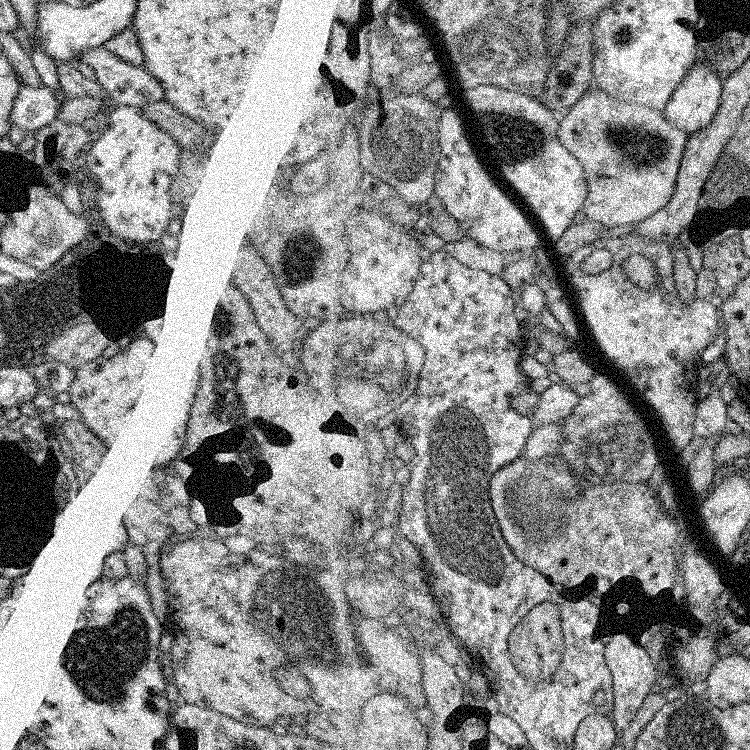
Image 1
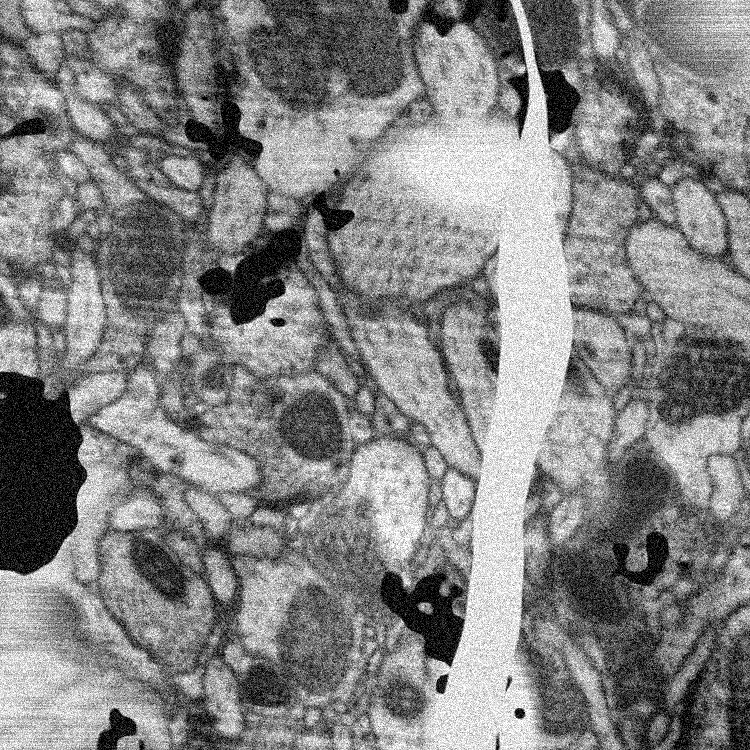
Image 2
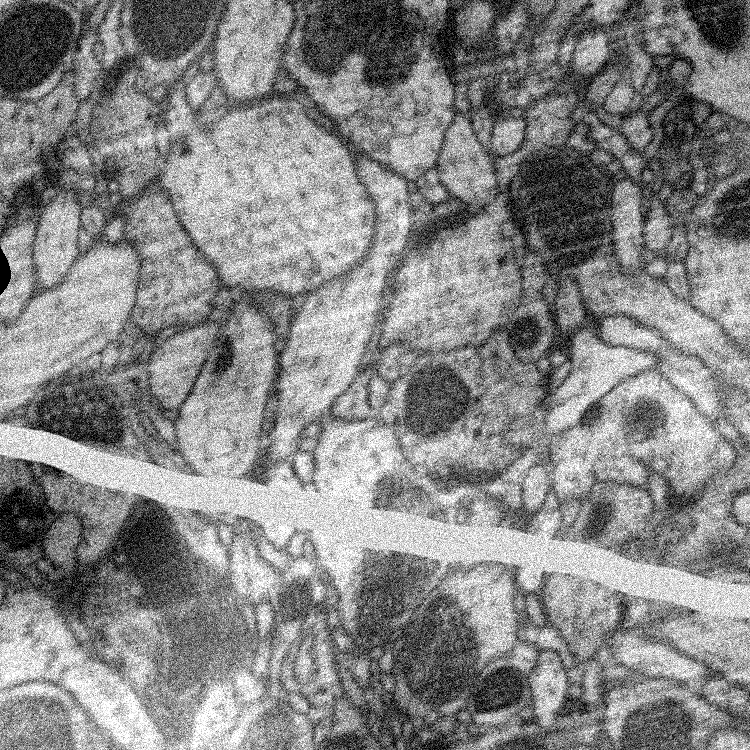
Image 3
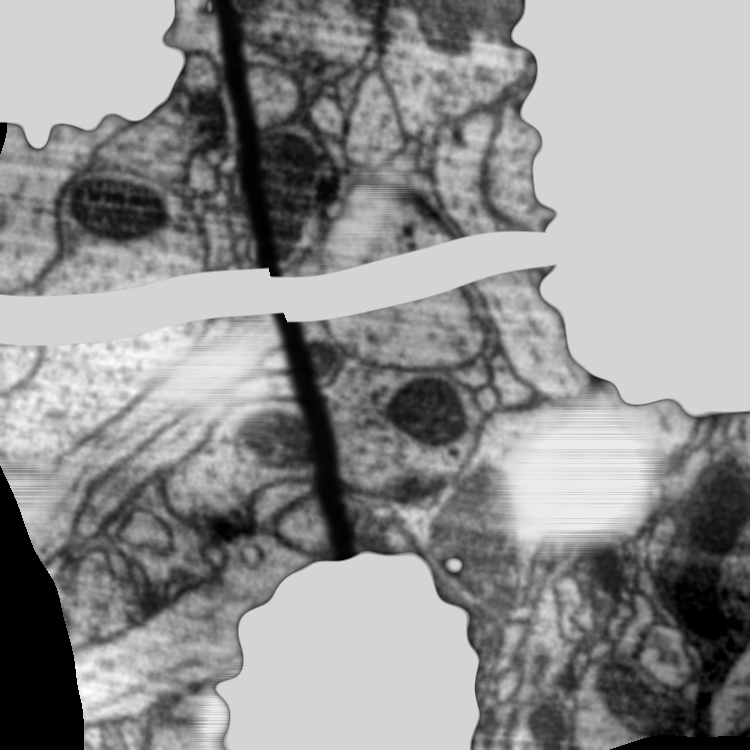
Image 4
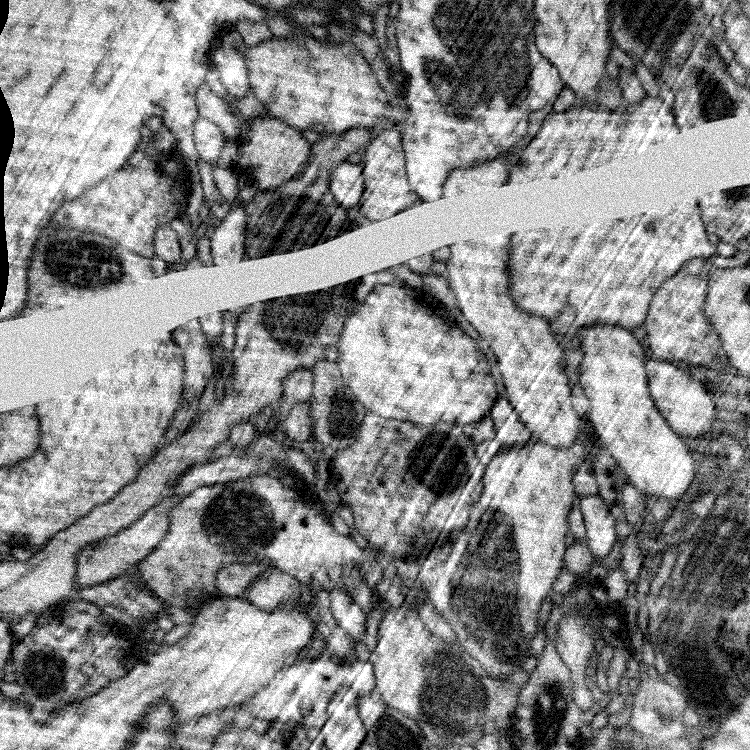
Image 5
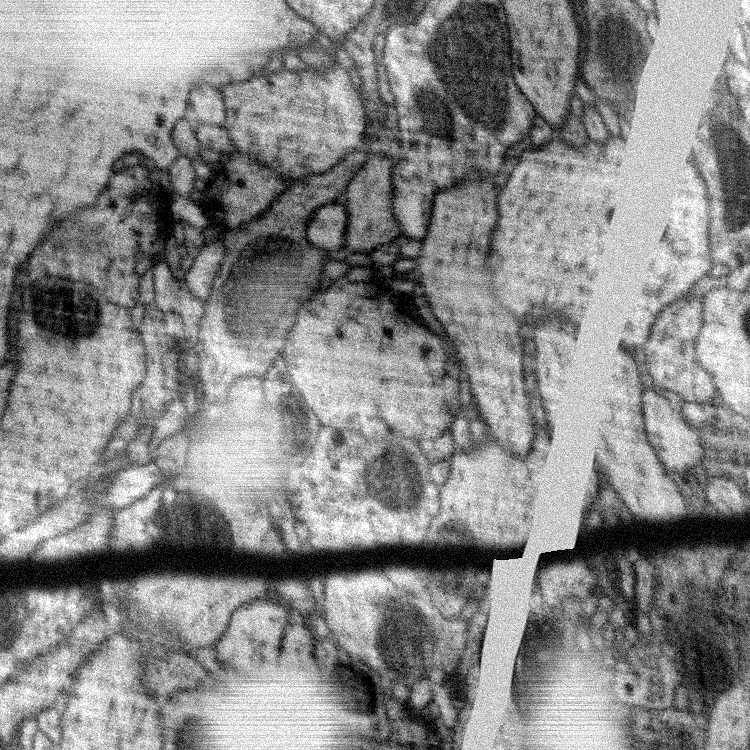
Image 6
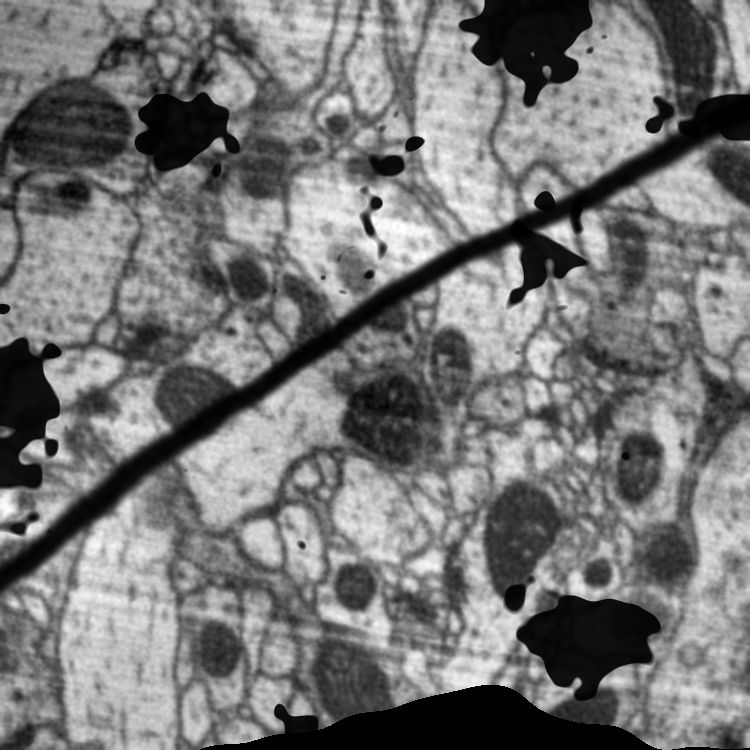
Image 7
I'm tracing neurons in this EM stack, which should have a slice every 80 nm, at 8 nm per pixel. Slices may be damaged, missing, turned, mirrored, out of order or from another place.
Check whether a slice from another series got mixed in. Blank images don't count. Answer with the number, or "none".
1

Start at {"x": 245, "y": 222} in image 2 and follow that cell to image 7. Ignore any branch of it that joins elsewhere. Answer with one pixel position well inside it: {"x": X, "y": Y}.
{"x": 372, "y": 85}

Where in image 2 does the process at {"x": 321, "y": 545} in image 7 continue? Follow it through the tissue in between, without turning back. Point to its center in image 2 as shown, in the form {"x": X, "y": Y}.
{"x": 222, "y": 698}

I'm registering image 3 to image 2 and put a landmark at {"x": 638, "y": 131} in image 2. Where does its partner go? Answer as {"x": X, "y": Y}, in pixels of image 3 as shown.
{"x": 97, "y": 146}

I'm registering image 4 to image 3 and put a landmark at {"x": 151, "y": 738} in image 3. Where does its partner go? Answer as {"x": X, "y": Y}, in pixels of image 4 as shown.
{"x": 743, "y": 680}

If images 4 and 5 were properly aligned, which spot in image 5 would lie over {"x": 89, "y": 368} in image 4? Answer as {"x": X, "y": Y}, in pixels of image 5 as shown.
{"x": 81, "y": 453}

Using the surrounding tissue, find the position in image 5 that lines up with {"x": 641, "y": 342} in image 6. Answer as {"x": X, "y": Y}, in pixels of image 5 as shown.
{"x": 641, "y": 318}

